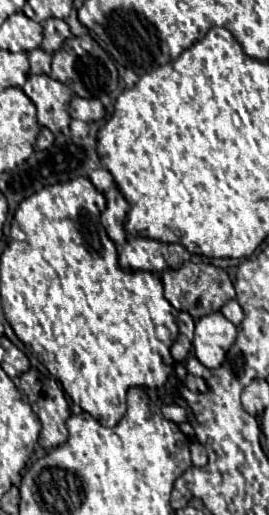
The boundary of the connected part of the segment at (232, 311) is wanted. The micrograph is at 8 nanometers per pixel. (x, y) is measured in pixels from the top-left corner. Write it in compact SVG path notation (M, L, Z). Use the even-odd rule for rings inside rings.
M230 301L228 305L224 305L224 309L222 309L222 315L230 321L230 323L234 323L234 325L238 325L240 321L242 321L242 309L240 309L240 305L236 303L236 301Z

